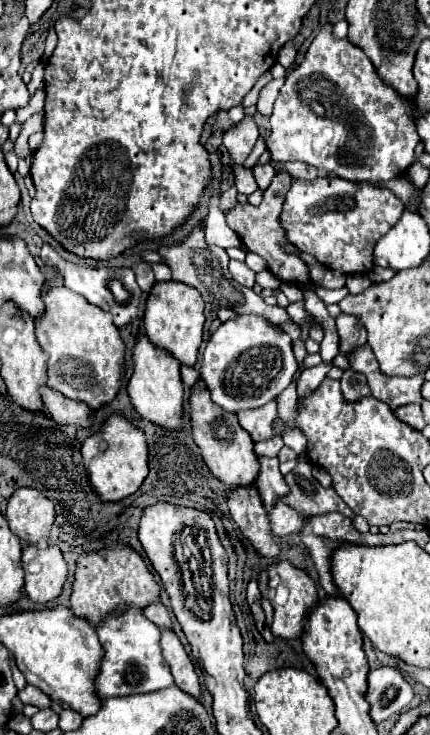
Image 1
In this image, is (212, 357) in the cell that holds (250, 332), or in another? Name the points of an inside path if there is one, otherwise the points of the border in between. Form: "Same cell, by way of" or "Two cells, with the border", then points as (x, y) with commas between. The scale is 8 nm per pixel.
Same cell, by way of (208, 352)

